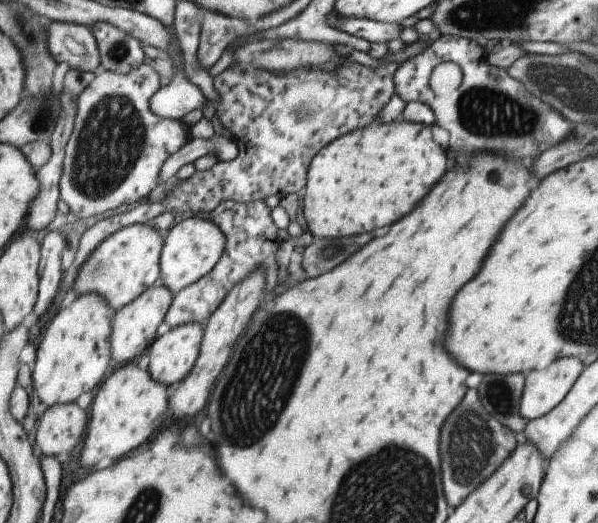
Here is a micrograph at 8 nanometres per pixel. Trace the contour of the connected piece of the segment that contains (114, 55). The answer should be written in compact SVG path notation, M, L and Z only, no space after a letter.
M109 22L94 23L91 29L98 40L103 68L124 74L145 61L143 43L131 32Z

